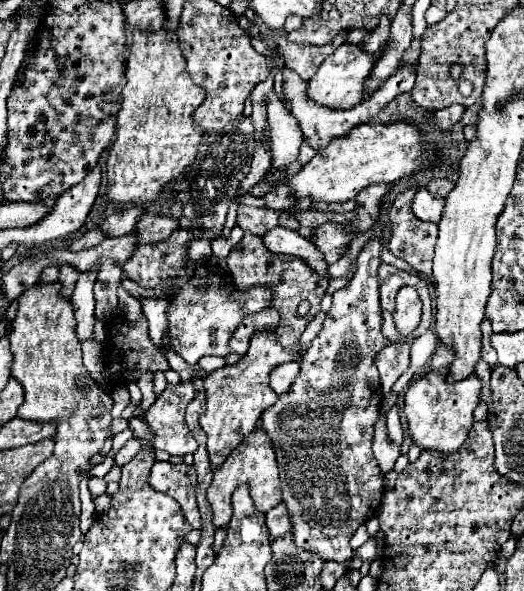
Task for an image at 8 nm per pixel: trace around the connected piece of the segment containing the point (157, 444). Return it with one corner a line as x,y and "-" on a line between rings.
192,385
166,387
162,395
158,395
156,403
144,415
144,419
150,423
150,429
154,431
152,439
154,449
162,449
170,455
182,457
186,453
196,451
198,443
184,423
184,411
192,397
194,397

